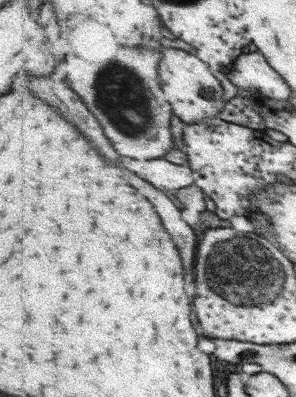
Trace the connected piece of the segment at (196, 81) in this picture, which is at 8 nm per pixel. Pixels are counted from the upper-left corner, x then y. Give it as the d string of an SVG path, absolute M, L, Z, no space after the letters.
M167 48L166 57L161 63L163 82L166 82L167 92L175 98L175 102L183 100L185 104L175 108L175 114L179 114L185 122L189 124L197 124L201 120L209 120L209 118L221 117L222 112L226 110L229 100L227 100L227 92L225 86L221 84L221 80L215 77L215 72L211 70L209 63L204 62L196 54L179 48Z

